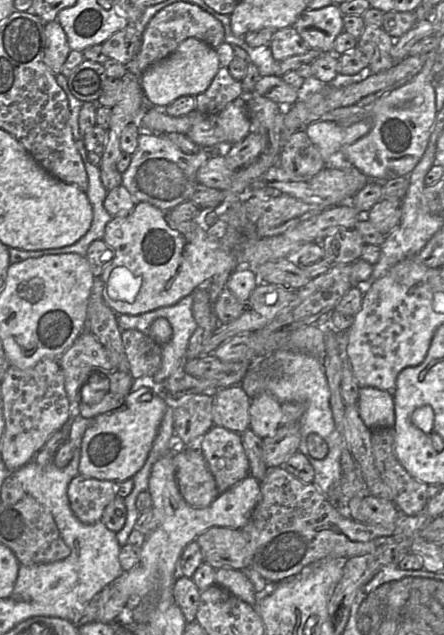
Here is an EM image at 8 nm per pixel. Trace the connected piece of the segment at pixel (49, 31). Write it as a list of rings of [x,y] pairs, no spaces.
[[[57,20],[44,25],[44,52],[43,61],[51,72],[56,75],[61,73],[69,52],[66,33]]]

